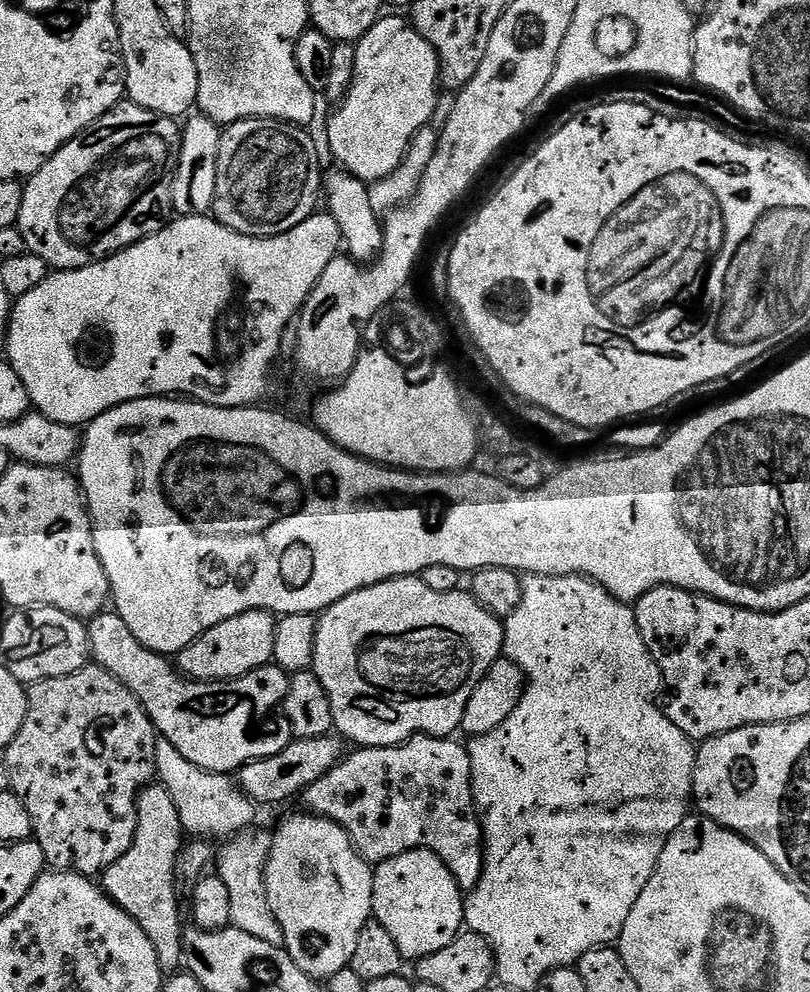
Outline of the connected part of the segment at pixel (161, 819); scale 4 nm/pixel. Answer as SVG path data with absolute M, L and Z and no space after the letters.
M153 782L147 788L141 788L140 796L136 799L136 813L138 822L134 842L130 850L126 850L126 854L122 854L118 862L114 862L114 866L110 866L103 872L102 887L104 893L119 908L126 910L126 914L130 914L130 918L134 918L134 922L138 922L138 926L146 930L146 938L154 942L154 954L158 954L161 972L176 974L181 971L184 959L185 930L185 925L180 924L180 900L176 897L176 868L178 872L178 865L182 860L182 849L186 843L186 833L178 818L178 806L174 806L174 798L170 798L164 785L159 782Z

